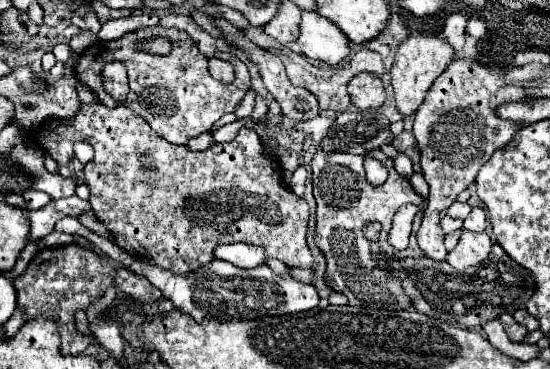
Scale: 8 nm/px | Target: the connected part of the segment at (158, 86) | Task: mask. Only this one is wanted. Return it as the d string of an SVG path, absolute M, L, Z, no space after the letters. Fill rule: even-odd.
M152 26L152 28L142 28L136 32L124 34L120 40L100 42L98 46L88 48L80 56L80 66L88 68L88 70L76 70L76 76L98 94L98 100L104 106L116 108L118 104L124 104L130 110L134 110L134 114L142 116L160 138L164 138L172 144L186 144L190 138L200 136L202 132L210 132L212 124L218 118L222 118L228 112L234 112L238 108L238 104L242 102L244 94L252 88L248 68L238 56L234 56L230 52L216 52L214 56L234 64L236 80L232 84L222 84L210 76L208 56L204 56L198 50L196 42L186 32L176 30L176 28L166 30L160 26ZM148 38L168 38L172 42L170 54L156 56L150 52L142 52L138 48L138 44ZM114 60L122 62L128 72L130 90L128 90L124 102L114 100L102 86L102 68L106 62L114 62Z

